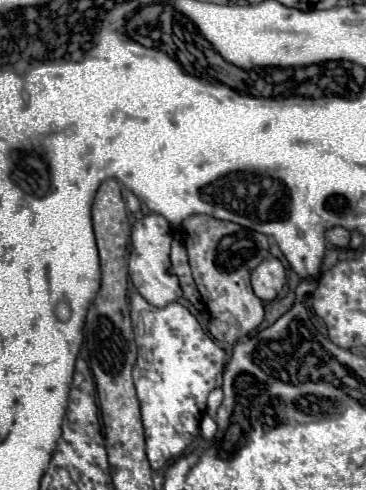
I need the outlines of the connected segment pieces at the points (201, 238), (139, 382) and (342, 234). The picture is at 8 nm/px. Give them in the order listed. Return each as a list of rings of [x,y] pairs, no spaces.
[[[196,214],[184,222],[184,240],[194,282],[208,312],[212,314],[208,330],[212,338],[234,346],[240,338],[248,336],[264,322],[264,302],[258,300],[250,288],[250,272],[270,256],[268,238],[234,222],[222,222],[214,216]]]
[[[132,294],[129,306],[138,344],[134,386],[142,408],[146,454],[152,470],[162,470],[168,460],[180,456],[198,436],[208,394],[218,384],[228,364],[228,354],[206,334],[196,316],[178,302],[156,308],[140,294]]]
[[[336,226],[336,228],[330,228],[330,230],[326,232],[326,240],[328,240],[332,246],[336,246],[336,248],[346,248],[348,242],[350,242],[350,232],[348,232],[346,228]]]

